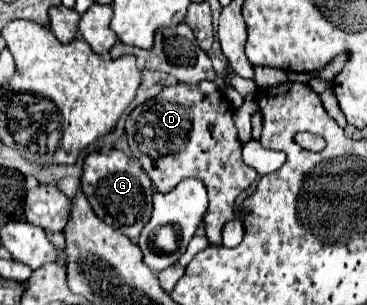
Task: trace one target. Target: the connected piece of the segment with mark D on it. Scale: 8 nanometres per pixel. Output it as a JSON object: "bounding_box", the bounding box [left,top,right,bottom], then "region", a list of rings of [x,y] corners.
{"bounding_box":[127,81,257,245],"region":[[[211,81],[177,83],[165,87],[155,99],[135,107],[127,117],[127,139],[133,155],[157,191],[167,193],[179,181],[197,177],[209,193],[205,231],[211,245],[221,245],[223,227],[235,219],[235,201],[257,179],[257,171],[243,163],[243,143],[233,129],[233,105]]]}

